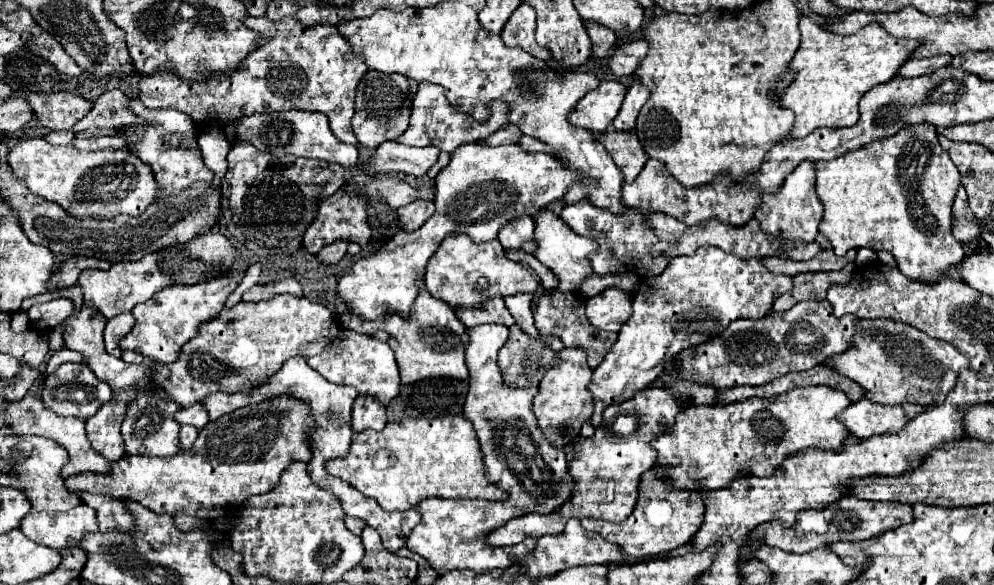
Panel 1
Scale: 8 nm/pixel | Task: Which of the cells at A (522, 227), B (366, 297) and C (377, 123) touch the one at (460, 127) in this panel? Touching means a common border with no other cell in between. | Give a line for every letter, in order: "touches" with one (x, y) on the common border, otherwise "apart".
A: apart
B: touches (466, 143)
C: touches (408, 121)

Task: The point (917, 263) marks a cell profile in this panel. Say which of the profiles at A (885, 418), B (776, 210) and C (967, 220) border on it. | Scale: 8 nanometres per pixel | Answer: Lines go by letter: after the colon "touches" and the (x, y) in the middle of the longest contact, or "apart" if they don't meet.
A: apart
B: touches (818, 198)
C: touches (950, 218)

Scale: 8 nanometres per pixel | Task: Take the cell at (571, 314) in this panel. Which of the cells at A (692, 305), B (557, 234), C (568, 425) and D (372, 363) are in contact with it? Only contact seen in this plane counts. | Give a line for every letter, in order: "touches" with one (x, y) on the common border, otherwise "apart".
A: touches (608, 352)
B: touches (567, 290)
C: touches (585, 355)
D: apart

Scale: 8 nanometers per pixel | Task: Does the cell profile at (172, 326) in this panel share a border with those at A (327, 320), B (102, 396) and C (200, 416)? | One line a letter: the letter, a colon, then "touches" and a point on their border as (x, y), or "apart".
A: touches (181, 345)
B: apart
C: apart

